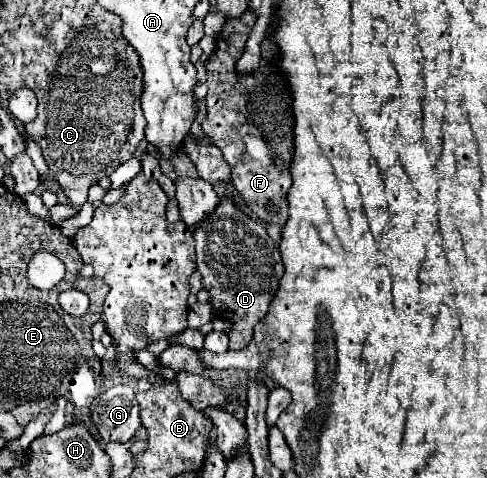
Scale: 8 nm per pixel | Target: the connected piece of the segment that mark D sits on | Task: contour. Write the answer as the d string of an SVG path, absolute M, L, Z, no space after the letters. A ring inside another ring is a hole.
M221 197L215 211L195 227L197 271L203 275L203 287L209 291L209 307L217 317L231 323L225 331L229 349L241 351L253 337L253 327L267 315L273 295L283 277L283 261L275 241L267 235L261 221L245 215L233 197Z

